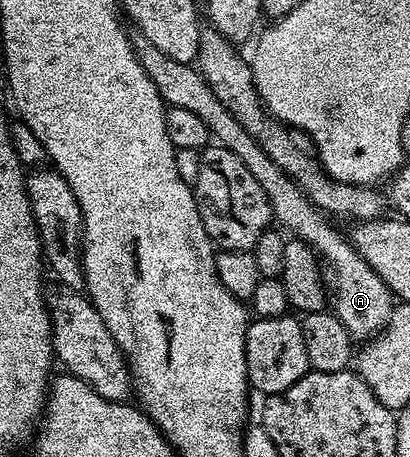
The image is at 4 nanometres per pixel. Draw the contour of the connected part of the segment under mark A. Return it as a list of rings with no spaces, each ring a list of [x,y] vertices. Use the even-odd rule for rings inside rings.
[[[138,33],[131,35],[131,48],[137,53],[137,61],[141,61],[141,67],[145,69],[145,73],[149,73],[149,81],[157,85],[157,93],[161,93],[164,104],[167,107],[190,109],[191,112],[197,113],[197,117],[205,121],[210,138],[218,146],[229,149],[229,153],[237,153],[237,157],[241,157],[241,162],[245,164],[245,169],[253,173],[257,185],[265,189],[265,197],[269,197],[272,220],[276,224],[280,223],[278,226],[284,232],[292,231],[290,234],[294,238],[307,243],[319,256],[329,276],[333,303],[335,299],[333,314],[345,325],[352,340],[374,339],[391,319],[393,296],[391,290],[385,285],[385,281],[381,281],[381,277],[377,277],[377,273],[373,273],[369,264],[359,256],[350,238],[344,232],[342,235],[334,227],[336,224],[318,207],[315,207],[313,201],[309,201],[307,194],[283,172],[281,165],[276,165],[269,157],[269,153],[265,153],[265,149],[257,145],[257,141],[243,128],[241,121],[237,121],[237,117],[233,117],[233,113],[229,113],[229,109],[225,109],[225,105],[217,101],[215,90],[203,80],[203,76],[192,64],[173,61],[173,57],[161,53],[161,49],[157,49],[157,45],[149,41],[149,37]]]

